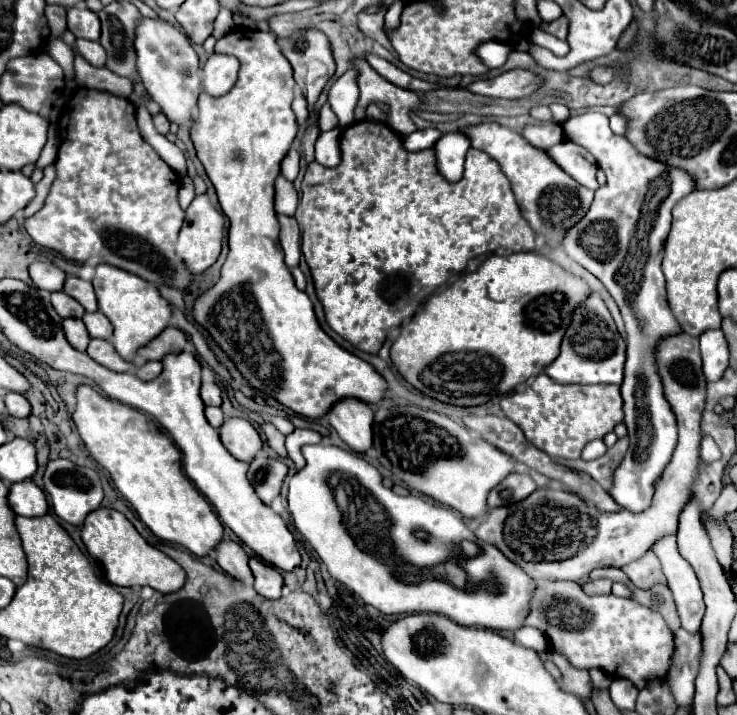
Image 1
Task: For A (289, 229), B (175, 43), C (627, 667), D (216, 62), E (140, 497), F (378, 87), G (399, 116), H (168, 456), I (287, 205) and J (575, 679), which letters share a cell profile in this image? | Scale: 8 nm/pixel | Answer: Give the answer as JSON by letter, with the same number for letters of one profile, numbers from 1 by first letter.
{"A":1,"B":2,"C":3,"D":4,"E":5,"F":6,"G":6,"H":5,"I":7,"J":8}

